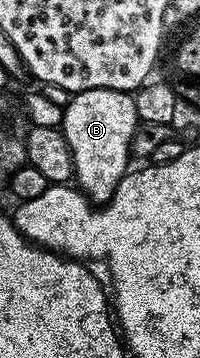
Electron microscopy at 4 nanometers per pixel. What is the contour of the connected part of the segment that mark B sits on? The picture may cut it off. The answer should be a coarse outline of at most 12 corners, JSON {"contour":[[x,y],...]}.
{"contour":[[127,90],[65,102],[73,180],[95,206],[131,168],[140,120]]}

